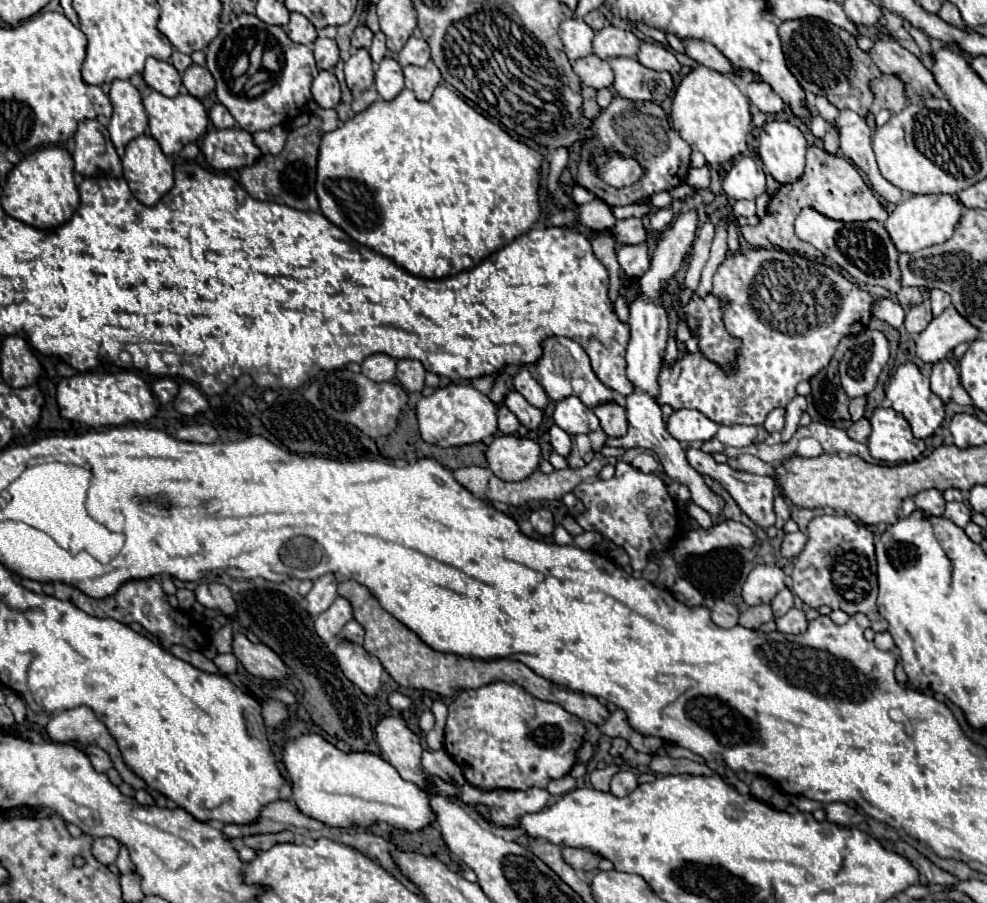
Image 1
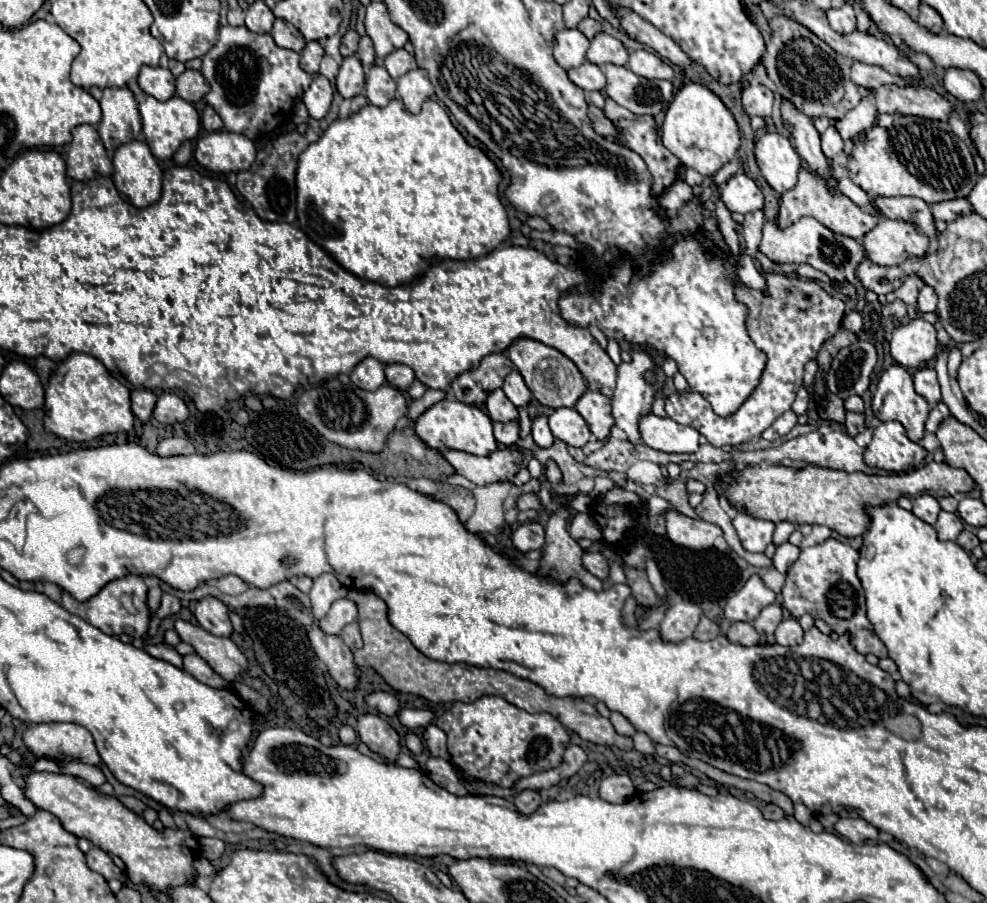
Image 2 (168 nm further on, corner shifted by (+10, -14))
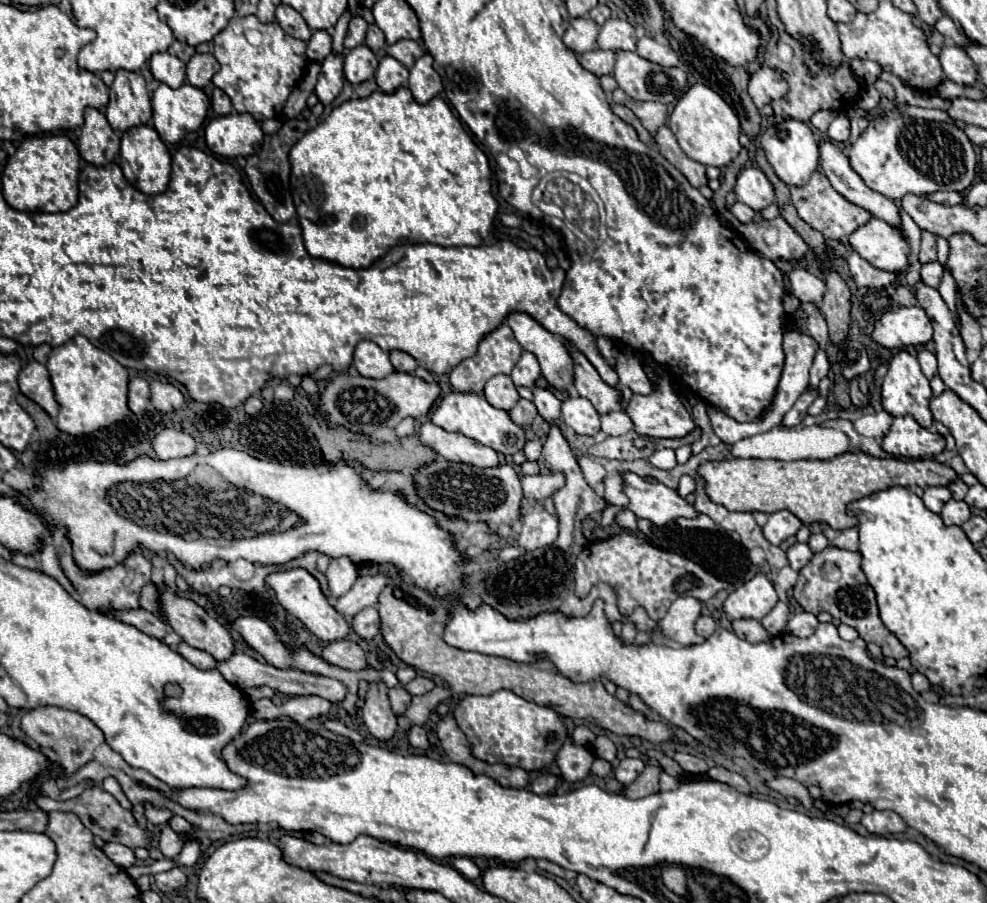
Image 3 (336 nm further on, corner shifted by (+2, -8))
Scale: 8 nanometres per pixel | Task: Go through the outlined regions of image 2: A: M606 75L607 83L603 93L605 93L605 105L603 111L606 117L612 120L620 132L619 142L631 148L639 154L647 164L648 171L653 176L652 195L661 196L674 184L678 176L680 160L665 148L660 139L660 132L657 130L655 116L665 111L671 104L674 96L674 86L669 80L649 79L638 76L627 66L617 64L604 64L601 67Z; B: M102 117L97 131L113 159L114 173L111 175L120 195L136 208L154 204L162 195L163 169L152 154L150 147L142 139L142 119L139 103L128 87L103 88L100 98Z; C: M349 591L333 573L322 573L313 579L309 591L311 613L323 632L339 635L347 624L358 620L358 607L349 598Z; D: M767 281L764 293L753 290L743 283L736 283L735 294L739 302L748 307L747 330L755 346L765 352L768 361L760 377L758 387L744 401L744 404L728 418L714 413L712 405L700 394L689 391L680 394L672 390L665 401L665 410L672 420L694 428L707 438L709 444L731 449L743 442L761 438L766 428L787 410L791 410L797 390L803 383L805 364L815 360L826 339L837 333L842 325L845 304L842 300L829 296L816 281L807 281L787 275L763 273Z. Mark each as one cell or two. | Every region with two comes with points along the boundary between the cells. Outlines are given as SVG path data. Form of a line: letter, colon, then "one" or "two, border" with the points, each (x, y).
A: two, border (605, 97), (611, 97), (634, 113), (648, 114), (653, 117)
B: two, border (141, 139), (132, 139), (122, 143), (111, 155)
C: two, border (347, 596), (337, 598), (318, 621)
D: one

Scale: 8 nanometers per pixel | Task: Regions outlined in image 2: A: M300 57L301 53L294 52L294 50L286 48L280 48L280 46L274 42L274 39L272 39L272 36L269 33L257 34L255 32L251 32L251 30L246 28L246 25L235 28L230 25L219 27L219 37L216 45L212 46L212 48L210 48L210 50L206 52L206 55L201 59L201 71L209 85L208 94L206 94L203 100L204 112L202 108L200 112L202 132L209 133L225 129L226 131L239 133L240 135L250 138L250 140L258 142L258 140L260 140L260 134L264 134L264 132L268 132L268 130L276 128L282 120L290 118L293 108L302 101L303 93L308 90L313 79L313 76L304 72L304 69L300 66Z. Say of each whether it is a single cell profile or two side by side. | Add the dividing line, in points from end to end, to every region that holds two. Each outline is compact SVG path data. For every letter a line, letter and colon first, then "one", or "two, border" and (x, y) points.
A: two, border (204, 104), (208, 104), (219, 115), (223, 128)

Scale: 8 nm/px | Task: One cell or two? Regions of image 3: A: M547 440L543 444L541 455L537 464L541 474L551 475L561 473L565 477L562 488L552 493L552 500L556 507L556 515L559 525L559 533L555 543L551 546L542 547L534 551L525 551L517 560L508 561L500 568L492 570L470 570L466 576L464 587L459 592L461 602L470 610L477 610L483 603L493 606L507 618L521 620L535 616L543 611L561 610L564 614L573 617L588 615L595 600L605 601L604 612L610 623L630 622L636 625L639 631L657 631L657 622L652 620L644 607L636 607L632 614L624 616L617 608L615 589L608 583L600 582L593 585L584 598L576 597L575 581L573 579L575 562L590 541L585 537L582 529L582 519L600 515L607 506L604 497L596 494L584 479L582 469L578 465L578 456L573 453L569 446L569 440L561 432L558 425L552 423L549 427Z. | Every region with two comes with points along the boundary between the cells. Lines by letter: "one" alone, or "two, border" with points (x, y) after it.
A: one

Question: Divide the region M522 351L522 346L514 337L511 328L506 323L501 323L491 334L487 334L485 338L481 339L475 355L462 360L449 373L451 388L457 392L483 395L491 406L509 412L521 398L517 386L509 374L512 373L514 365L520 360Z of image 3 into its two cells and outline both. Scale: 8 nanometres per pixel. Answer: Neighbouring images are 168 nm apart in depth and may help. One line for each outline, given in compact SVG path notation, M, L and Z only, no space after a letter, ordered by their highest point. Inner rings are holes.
M501 323L491 334L487 334L485 338L481 339L475 355L462 360L449 373L451 388L457 392L483 395L484 387L490 378L493 378L497 374L509 375L512 373L514 365L520 360L522 351L522 346L520 346L520 343L514 337L511 328L506 323Z
M497 374L488 380L483 390L483 397L486 397L491 406L501 408L505 412L512 410L521 398L512 377L504 374Z

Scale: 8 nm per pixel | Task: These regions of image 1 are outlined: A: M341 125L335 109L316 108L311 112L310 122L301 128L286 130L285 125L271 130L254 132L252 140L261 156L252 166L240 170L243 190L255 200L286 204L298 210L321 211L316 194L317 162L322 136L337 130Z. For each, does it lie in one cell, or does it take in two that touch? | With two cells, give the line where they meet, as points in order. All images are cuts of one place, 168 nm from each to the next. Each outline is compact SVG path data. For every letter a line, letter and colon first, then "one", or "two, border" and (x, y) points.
A: two, border (288, 131), (283, 148), (278, 153), (261, 155)

